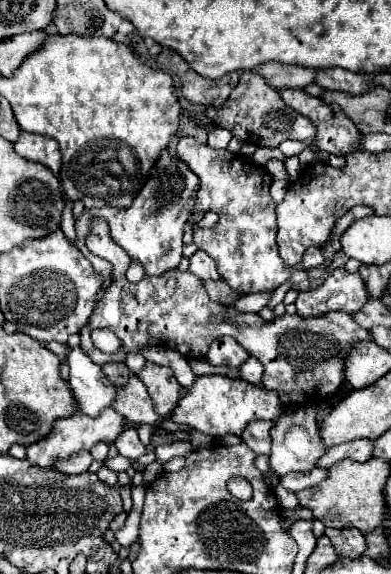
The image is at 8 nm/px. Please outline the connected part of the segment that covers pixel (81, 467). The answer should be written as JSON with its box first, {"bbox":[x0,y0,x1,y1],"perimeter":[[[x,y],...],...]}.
{"bbox":[54,453,94,475],"perimeter":[[[78,453],[78,455],[74,455],[74,457],[56,461],[54,467],[56,467],[60,473],[66,473],[66,475],[78,475],[78,473],[88,471],[88,467],[90,467],[92,461],[94,461],[94,459],[92,459],[90,453]]]}

